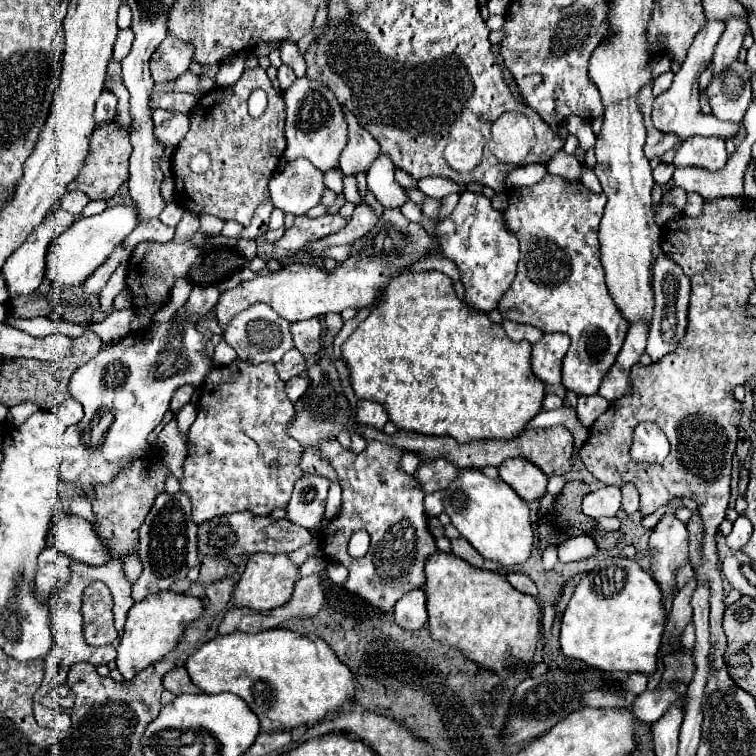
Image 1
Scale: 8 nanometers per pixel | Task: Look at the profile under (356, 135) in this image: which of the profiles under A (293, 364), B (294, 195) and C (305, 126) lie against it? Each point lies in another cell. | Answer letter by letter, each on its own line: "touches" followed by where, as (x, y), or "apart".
A: apart
B: apart
C: touches (347, 135)

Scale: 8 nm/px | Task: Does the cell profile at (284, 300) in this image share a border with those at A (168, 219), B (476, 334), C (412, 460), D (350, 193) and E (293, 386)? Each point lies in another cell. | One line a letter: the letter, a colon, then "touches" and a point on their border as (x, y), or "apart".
A: apart
B: touches (381, 291)
C: apart
D: apart
E: apart

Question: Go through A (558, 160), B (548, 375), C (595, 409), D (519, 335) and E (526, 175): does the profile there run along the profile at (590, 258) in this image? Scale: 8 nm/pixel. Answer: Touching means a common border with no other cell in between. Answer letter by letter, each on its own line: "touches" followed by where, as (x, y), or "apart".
A: touches (562, 177)
B: touches (565, 353)
C: touches (588, 394)
D: touches (527, 324)
E: touches (527, 185)

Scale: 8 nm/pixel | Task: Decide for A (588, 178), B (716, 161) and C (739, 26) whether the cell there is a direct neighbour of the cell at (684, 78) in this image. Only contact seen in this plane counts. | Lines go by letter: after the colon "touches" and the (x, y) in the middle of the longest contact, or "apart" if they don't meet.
A: apart
B: touches (704, 136)
C: touches (718, 40)

